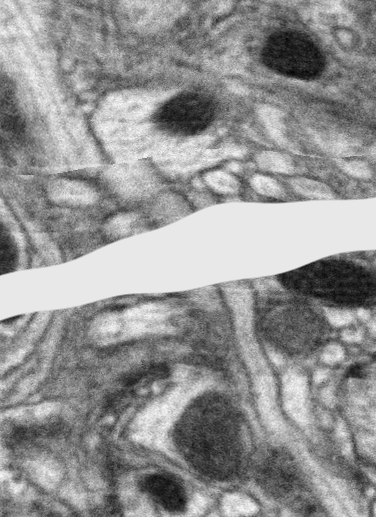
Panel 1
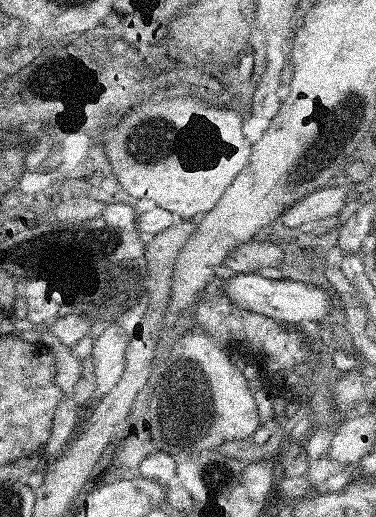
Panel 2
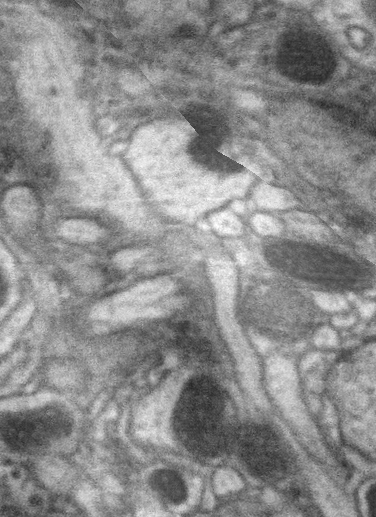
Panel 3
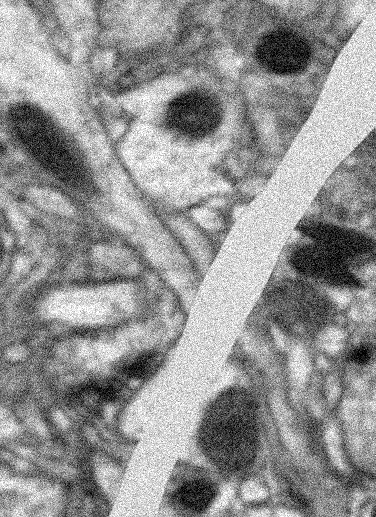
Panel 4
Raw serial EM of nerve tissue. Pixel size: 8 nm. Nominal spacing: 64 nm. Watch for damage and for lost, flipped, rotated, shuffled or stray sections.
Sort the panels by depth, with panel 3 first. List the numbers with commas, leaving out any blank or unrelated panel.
3, 1, 2, 4

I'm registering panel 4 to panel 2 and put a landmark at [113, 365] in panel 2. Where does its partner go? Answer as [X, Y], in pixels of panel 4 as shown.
[295, 387]

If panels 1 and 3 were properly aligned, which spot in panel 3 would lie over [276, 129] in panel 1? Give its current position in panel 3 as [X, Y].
[286, 143]

